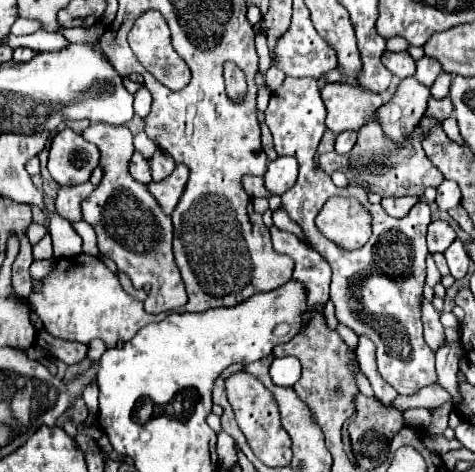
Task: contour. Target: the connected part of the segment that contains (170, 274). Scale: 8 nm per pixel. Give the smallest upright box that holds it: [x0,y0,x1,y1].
[82,123,188,313]

